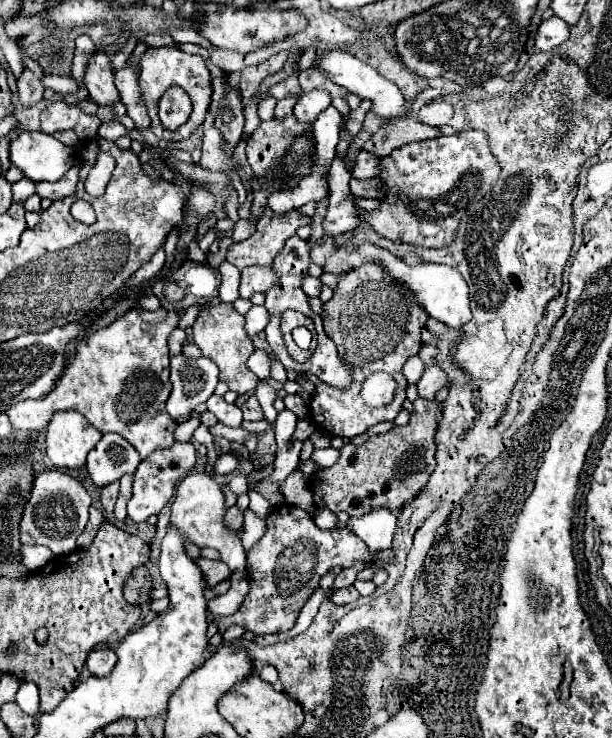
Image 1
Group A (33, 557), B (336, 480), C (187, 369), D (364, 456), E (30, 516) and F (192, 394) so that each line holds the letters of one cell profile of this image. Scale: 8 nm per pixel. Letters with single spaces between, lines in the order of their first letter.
A
B D
C F
E

